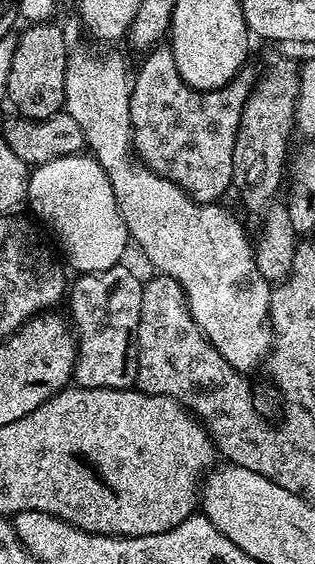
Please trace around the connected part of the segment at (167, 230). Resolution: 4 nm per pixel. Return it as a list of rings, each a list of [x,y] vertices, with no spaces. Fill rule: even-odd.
[[[74,49],[69,56],[69,63],[65,66],[65,105],[64,113],[71,116],[71,120],[75,120],[75,124],[79,124],[79,128],[83,128],[83,136],[85,137],[85,145],[91,151],[92,157],[95,158],[102,166],[103,172],[106,173],[110,180],[111,188],[114,190],[114,195],[117,197],[118,210],[125,221],[128,230],[128,237],[135,243],[139,249],[145,253],[145,258],[154,266],[154,271],[157,274],[166,274],[171,280],[175,280],[183,288],[185,293],[185,302],[189,305],[189,315],[195,320],[195,324],[201,329],[206,340],[219,352],[219,356],[223,356],[223,360],[227,360],[227,364],[234,366],[236,370],[242,372],[250,372],[257,365],[264,363],[269,357],[269,352],[273,344],[273,329],[269,327],[269,295],[271,293],[271,283],[259,272],[257,267],[257,259],[255,257],[255,246],[252,241],[245,239],[245,230],[241,227],[241,222],[229,210],[224,210],[224,205],[214,204],[211,202],[196,202],[194,198],[190,198],[185,191],[175,185],[171,180],[167,180],[163,176],[159,176],[154,170],[149,169],[144,162],[135,160],[135,151],[133,149],[133,129],[131,128],[131,116],[129,115],[129,88],[131,85],[131,70],[125,67],[125,62],[117,54],[105,54],[100,58],[97,54],[92,54],[89,50]]]

